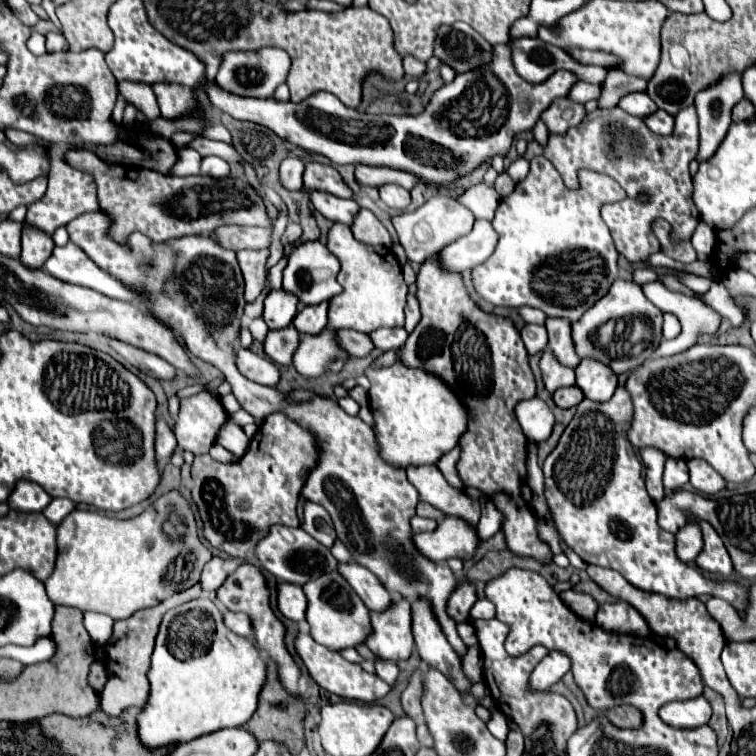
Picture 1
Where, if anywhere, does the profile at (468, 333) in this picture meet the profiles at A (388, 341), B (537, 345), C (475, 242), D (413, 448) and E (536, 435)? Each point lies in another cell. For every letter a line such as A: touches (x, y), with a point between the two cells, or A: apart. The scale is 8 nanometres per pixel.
A: touches (404, 342)
B: touches (523, 344)
C: touches (446, 269)
D: touches (445, 385)
E: touches (518, 421)

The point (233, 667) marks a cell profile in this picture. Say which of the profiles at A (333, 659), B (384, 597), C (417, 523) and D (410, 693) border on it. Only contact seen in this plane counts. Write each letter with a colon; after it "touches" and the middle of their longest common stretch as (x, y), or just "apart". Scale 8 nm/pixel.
A: apart
B: apart
C: apart
D: apart

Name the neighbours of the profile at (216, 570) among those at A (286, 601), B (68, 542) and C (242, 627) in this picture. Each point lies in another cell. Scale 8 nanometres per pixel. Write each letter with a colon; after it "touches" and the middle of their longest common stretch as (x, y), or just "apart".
A: apart
B: touches (204, 567)
C: apart

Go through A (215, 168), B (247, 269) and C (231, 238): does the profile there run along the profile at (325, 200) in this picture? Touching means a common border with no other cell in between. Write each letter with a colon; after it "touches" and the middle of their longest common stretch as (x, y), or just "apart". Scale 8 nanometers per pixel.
A: apart
B: apart
C: apart

